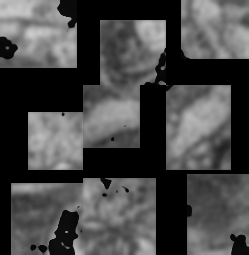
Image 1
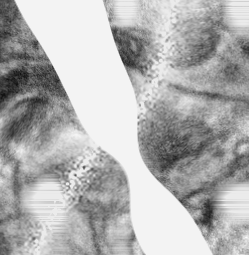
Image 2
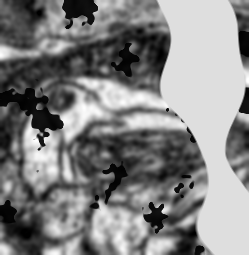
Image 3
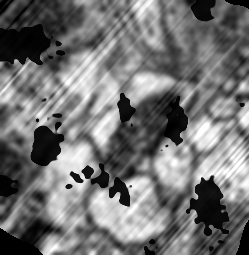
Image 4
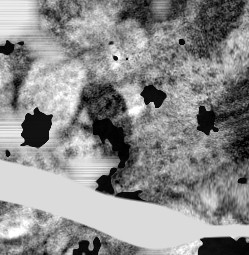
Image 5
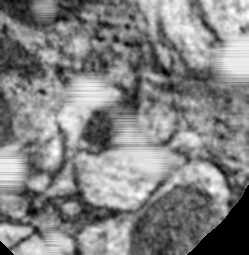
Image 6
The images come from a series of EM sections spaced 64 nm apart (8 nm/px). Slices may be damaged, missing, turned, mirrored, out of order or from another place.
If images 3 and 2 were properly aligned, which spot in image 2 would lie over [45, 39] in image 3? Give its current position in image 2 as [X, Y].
[14, 59]

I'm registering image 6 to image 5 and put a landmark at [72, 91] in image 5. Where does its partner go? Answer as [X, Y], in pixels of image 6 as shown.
[101, 159]

